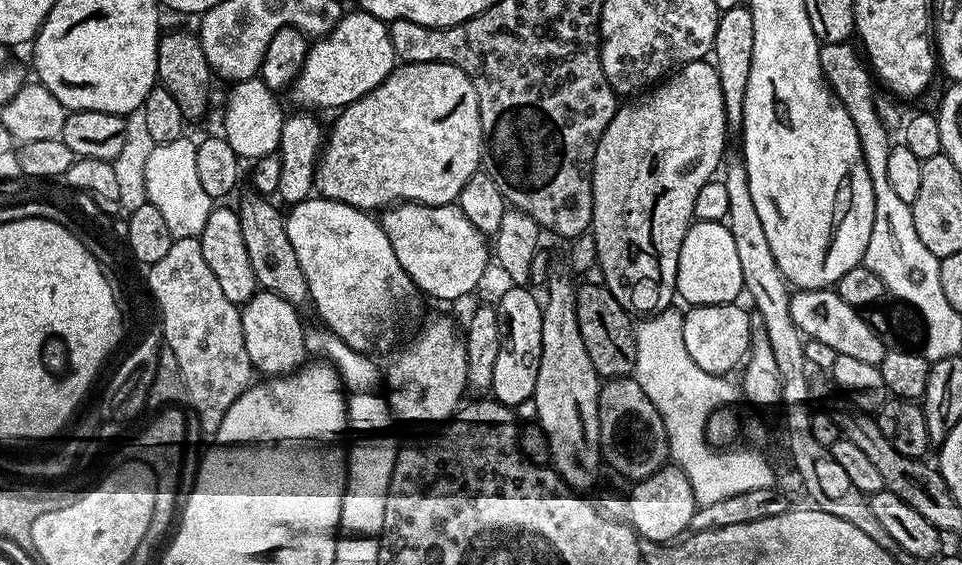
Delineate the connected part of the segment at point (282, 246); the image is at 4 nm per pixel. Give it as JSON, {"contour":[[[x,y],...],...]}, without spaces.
{"contour":[[[252,194],[249,200],[238,204],[242,238],[246,241],[246,254],[250,254],[250,266],[254,266],[254,278],[263,291],[278,294],[278,298],[286,298],[286,302],[297,306],[307,305],[306,274],[302,274],[298,254],[294,254],[294,246],[290,246],[290,238],[286,238],[284,216],[272,202],[259,194]]]}

